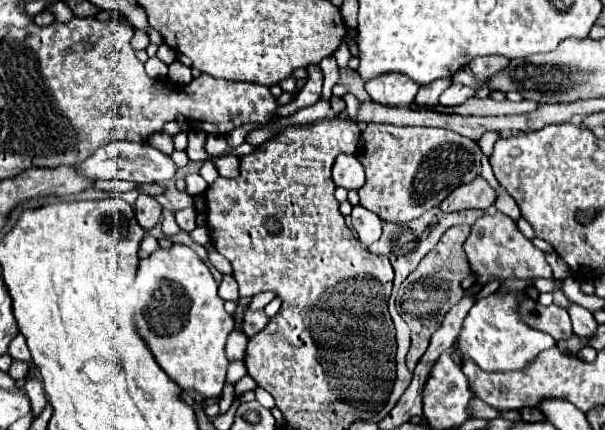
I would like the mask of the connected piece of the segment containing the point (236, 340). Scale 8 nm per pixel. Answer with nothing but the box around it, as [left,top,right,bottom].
[226,330,248,360]

